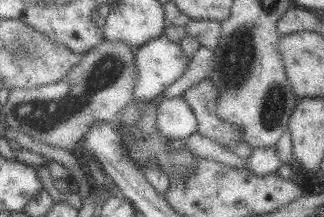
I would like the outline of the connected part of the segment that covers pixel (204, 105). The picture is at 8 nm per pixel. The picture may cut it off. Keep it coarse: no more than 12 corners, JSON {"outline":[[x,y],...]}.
{"outline":[[211,79],[196,82],[182,97],[196,118],[196,131],[225,148],[242,142],[216,113]]}

